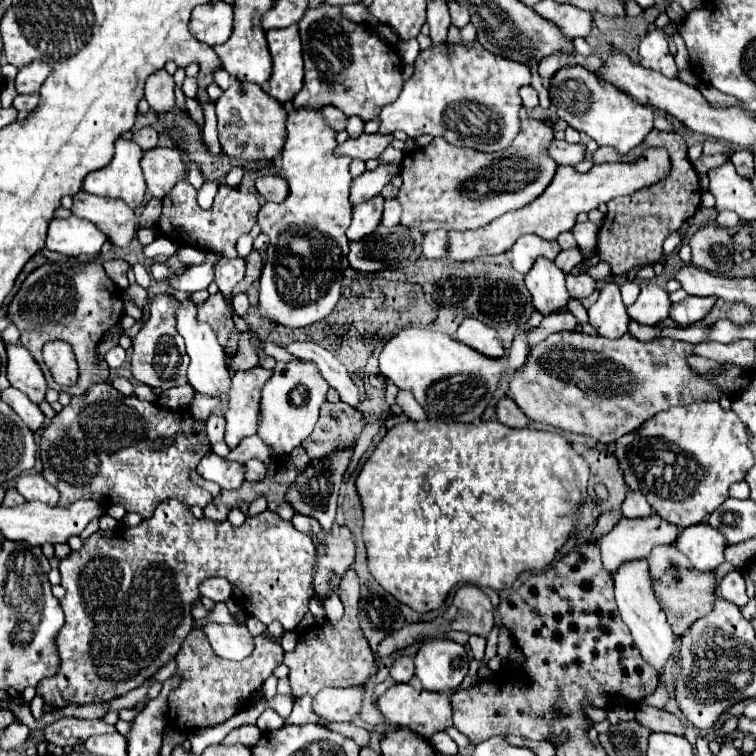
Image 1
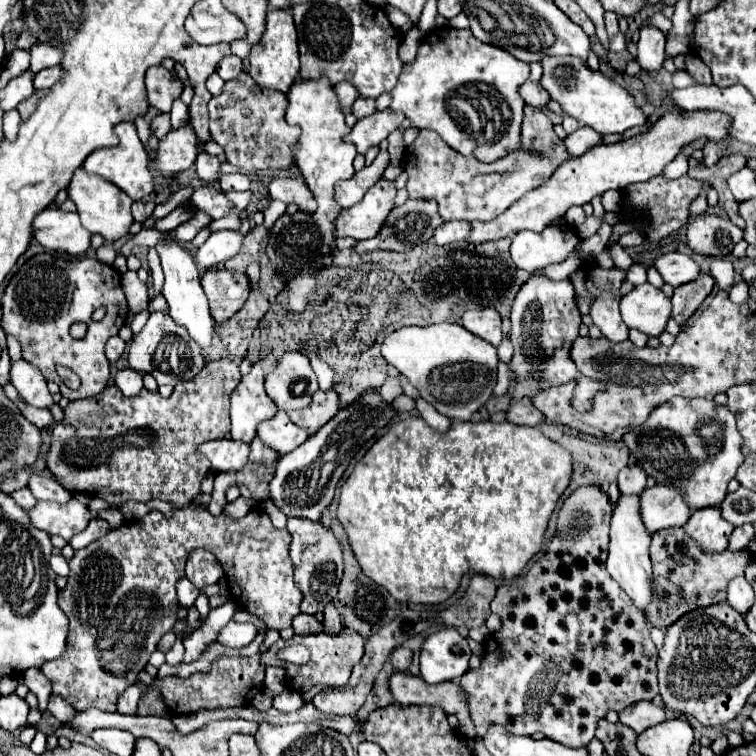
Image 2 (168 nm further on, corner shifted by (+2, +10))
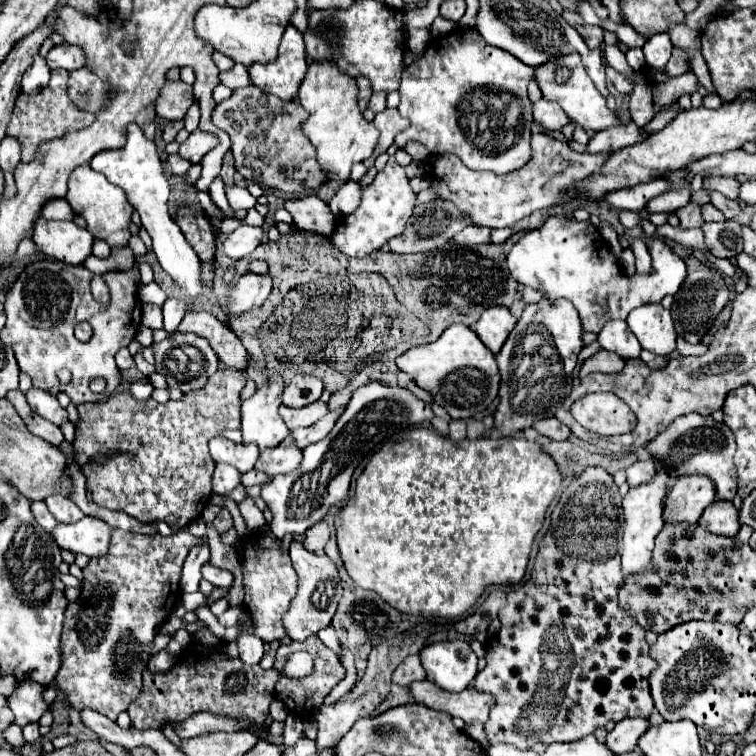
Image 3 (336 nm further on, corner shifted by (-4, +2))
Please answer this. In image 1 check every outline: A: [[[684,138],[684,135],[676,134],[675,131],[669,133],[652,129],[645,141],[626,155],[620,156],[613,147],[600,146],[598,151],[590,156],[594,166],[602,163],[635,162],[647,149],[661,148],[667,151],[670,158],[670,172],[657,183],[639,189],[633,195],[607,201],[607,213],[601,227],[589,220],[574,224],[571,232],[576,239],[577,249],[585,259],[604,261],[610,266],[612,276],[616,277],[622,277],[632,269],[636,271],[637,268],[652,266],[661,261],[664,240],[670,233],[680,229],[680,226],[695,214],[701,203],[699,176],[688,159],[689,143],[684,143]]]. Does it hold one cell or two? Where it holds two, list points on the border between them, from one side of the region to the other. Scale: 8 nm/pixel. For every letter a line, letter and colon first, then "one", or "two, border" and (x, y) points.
A: two, border (599, 227), (595, 248), (596, 258)

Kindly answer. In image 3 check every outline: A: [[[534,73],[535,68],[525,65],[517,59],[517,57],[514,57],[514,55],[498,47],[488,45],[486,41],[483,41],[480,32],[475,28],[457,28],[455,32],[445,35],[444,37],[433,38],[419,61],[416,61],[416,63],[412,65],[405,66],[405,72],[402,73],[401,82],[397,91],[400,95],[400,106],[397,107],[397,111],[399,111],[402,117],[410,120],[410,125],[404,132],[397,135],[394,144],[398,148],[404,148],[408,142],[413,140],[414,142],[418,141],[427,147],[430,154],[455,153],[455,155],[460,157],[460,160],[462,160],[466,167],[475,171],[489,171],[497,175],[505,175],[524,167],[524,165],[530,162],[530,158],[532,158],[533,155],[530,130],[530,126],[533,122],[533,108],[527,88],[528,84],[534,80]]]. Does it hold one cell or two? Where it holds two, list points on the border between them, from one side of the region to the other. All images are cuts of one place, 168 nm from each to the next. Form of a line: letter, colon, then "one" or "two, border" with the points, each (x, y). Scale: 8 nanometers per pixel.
A: one

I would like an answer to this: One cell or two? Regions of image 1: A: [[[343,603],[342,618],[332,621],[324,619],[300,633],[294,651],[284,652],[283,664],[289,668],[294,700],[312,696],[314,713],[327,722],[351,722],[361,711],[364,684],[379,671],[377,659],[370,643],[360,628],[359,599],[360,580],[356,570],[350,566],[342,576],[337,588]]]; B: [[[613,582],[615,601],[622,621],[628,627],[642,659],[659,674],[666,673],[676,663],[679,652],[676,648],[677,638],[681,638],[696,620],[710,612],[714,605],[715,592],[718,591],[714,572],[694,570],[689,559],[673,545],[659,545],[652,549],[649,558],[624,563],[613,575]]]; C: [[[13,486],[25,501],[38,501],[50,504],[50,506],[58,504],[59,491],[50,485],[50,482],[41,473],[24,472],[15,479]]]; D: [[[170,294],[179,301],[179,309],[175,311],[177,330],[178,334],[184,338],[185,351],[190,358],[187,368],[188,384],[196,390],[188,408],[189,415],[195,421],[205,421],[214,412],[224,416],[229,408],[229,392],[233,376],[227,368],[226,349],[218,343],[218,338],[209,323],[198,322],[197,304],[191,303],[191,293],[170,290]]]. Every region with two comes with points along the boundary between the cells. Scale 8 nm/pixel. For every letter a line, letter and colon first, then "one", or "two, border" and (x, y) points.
A: two, border (362, 686), (326, 686), (312, 696)
B: two, border (647, 559), (650, 584), (654, 597), (664, 613), (671, 631), (677, 637)
C: one
D: two, border (196, 392), (213, 397), (218, 403), (217, 411)

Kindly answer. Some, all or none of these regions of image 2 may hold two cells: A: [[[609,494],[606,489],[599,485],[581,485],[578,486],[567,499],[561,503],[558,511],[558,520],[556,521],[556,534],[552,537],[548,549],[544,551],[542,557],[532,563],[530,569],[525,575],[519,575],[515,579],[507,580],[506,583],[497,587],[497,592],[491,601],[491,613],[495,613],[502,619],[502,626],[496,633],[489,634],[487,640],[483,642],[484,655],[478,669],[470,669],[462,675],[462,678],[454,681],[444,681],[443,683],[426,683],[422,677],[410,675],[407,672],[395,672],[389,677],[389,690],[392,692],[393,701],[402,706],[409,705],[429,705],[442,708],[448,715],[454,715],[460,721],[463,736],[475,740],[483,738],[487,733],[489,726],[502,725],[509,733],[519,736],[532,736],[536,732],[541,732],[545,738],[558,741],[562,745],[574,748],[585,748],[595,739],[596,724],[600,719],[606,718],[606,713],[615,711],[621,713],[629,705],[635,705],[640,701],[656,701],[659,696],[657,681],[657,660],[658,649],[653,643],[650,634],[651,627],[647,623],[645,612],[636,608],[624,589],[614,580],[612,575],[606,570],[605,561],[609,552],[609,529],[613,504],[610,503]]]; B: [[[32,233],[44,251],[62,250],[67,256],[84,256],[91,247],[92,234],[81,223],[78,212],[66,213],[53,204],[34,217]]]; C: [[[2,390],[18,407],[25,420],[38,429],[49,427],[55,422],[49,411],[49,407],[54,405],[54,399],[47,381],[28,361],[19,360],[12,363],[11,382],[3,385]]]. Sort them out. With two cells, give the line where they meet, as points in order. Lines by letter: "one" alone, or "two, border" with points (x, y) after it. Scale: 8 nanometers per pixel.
A: two, border (458, 681), (458, 684), (466, 694), (469, 715), (474, 723), (477, 737)
B: one
C: two, border (11, 382), (25, 402), (48, 409)

